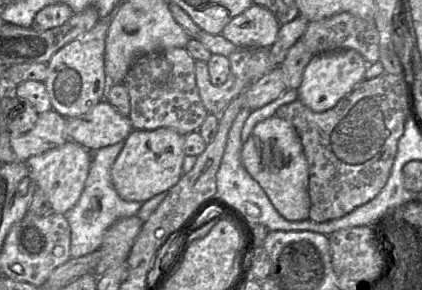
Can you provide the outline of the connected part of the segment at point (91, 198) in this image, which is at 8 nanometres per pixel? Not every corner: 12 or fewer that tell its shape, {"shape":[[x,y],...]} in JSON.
{"shape":[[124,141],[92,152],[83,191],[65,214],[70,256],[97,250],[117,220],[142,203],[111,179]]}

